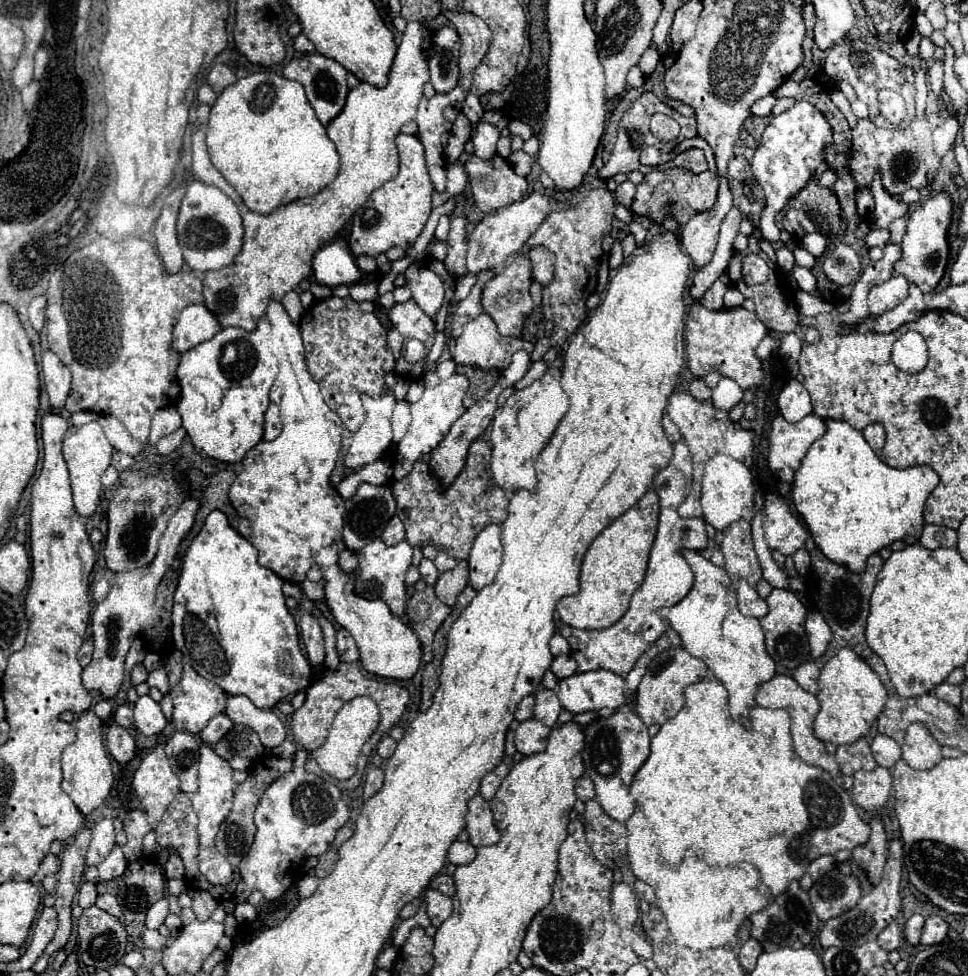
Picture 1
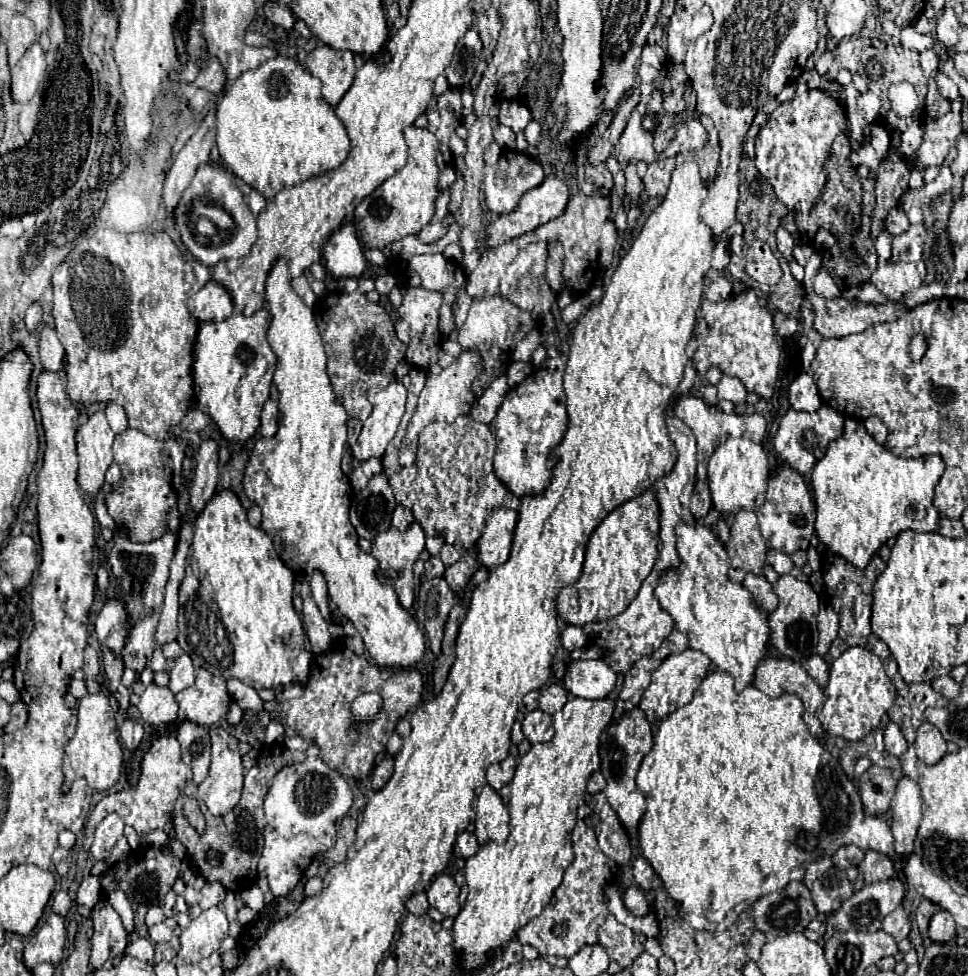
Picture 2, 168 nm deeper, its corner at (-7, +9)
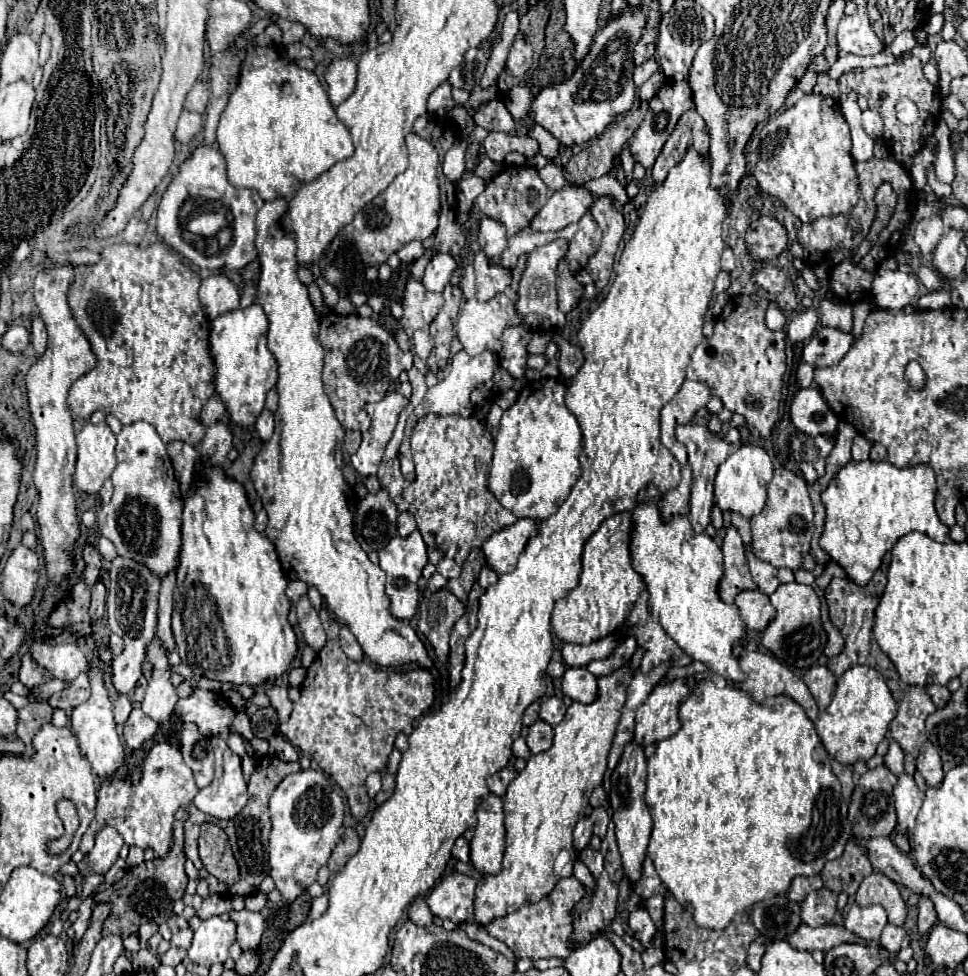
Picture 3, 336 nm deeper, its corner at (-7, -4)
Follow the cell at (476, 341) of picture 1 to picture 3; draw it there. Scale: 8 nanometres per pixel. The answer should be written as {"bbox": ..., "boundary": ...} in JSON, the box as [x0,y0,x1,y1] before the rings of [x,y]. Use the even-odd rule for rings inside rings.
{"bbox":[456,293,522,355],"boundary":[[[498,293],[490,301],[478,301],[476,297],[464,301],[460,315],[458,315],[456,331],[458,331],[458,339],[464,345],[464,351],[468,355],[480,355],[482,351],[498,353],[502,349],[502,345],[500,345],[502,329],[506,329],[510,325],[518,325],[518,323],[522,323],[522,319],[514,307],[514,301],[506,293]]]}

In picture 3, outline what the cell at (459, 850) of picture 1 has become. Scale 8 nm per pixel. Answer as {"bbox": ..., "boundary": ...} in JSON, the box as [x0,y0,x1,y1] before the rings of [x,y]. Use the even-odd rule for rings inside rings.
{"bbox":[452,837,470,863],"boundary":[[[458,837],[456,843],[454,843],[454,849],[452,849],[452,855],[464,863],[470,863],[470,847],[468,847],[468,841],[464,837]]]}

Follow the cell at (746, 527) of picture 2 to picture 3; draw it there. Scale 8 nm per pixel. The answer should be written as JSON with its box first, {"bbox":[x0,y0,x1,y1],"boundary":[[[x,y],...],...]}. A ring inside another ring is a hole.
{"bbox":[718,527,756,603],"boundary":[[[728,527],[722,539],[722,553],[724,553],[724,575],[718,583],[718,593],[724,603],[734,603],[734,597],[740,591],[756,589],[756,583],[750,577],[744,545],[736,527]]]}

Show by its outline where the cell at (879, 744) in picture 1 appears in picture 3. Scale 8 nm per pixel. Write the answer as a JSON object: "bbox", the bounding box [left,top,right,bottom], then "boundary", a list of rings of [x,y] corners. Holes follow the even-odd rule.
{"bbox":[884,741,904,775],"boundary":[[[890,741],[890,749],[884,757],[884,763],[894,775],[900,775],[904,771],[904,751],[900,749],[900,745],[896,741]]]}

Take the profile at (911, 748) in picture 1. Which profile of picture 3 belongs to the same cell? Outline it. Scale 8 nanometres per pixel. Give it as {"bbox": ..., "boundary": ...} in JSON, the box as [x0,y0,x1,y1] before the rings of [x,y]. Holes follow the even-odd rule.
{"bbox":[916,741,944,787],"boundary":[[[926,741],[920,749],[920,755],[918,755],[918,763],[916,763],[920,775],[924,777],[926,785],[928,787],[938,787],[942,783],[942,777],[944,777],[944,771],[942,771],[942,759],[936,751],[936,747]]]}

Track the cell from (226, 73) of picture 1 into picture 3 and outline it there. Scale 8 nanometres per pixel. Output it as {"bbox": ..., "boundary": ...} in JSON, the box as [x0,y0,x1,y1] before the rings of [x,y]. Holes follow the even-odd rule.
{"bbox":[184,81,210,113],"boundary":[[[196,81],[192,91],[188,93],[188,97],[184,101],[184,109],[194,111],[194,113],[204,113],[206,105],[208,105],[208,97],[210,97],[208,85],[204,81]]]}

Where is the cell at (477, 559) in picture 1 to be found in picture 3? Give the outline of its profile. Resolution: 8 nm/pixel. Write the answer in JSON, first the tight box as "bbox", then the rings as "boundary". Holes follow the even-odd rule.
{"bbox":[484,519,538,573],"boundary":[[[518,519],[514,525],[502,529],[484,543],[484,555],[488,565],[498,573],[510,573],[516,567],[518,555],[524,551],[528,541],[538,533],[534,519]]]}

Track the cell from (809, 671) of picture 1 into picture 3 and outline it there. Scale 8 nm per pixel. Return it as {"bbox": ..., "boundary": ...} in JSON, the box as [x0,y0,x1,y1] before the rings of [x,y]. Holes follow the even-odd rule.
{"bbox":[802,665,836,713],"boundary":[[[816,665],[816,667],[810,667],[808,673],[802,679],[806,681],[810,693],[814,695],[820,713],[826,711],[826,707],[832,701],[832,693],[836,689],[836,677],[834,677],[834,673],[828,667]]]}

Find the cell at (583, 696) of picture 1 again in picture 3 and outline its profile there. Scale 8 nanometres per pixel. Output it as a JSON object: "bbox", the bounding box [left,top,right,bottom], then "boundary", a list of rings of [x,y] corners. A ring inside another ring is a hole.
{"bbox":[562,667,598,703],"boundary":[[[568,667],[562,677],[562,693],[572,701],[590,703],[598,695],[596,677],[586,667]]]}

